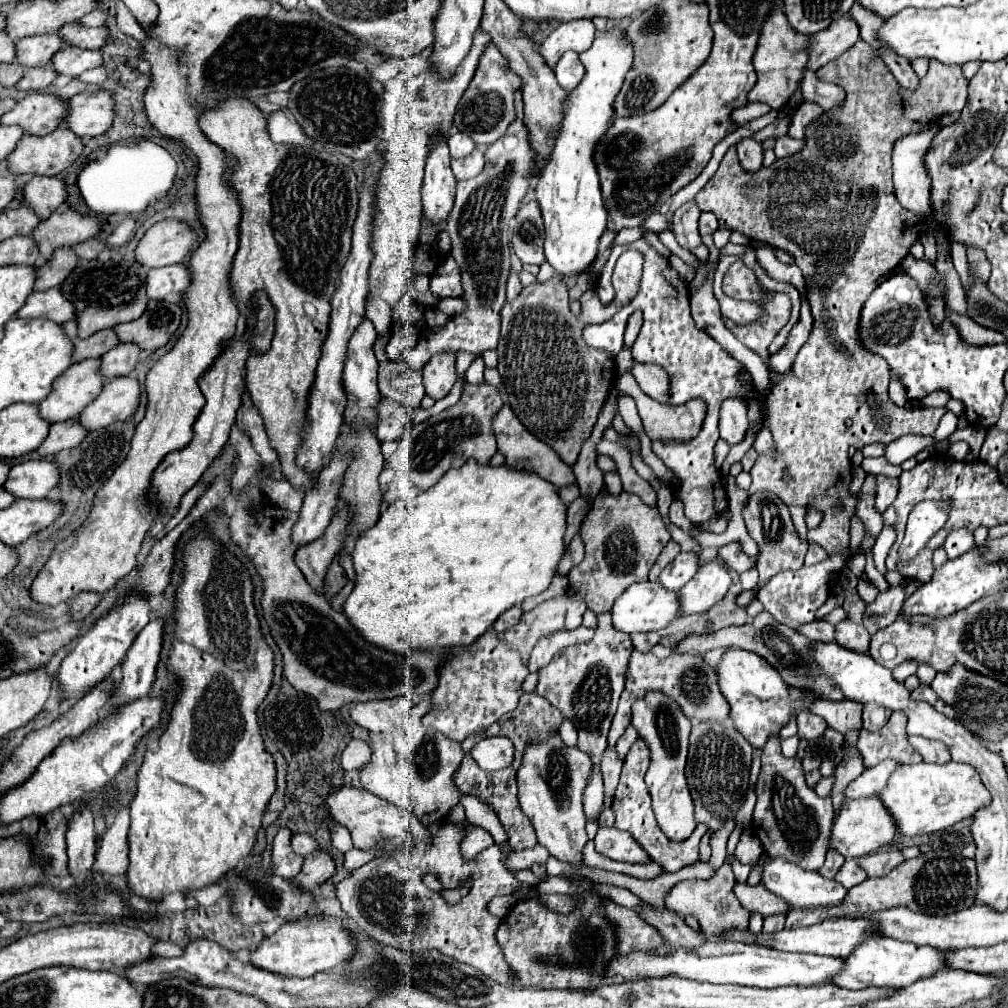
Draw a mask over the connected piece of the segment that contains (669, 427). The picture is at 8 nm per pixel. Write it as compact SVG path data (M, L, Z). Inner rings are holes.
M624 374L616 380L616 390L620 392L626 392L630 394L636 404L638 404L638 414L642 418L642 424L644 424L644 430L646 434L650 436L650 440L662 440L662 442L668 442L668 440L692 440L696 438L696 434L700 432L700 426L704 422L704 414L706 414L706 404L702 400L690 400L682 406L668 406L668 404L660 404L656 400L652 400L648 394L644 394L636 382L636 378L632 374ZM684 416L692 416L692 424L686 424L684 422Z

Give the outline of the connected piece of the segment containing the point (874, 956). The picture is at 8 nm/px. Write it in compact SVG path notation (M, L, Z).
M880 938L880 940L870 940L858 946L854 954L846 956L846 966L844 972L836 976L834 984L852 984L852 986L842 986L850 990L862 990L866 986L894 986L894 988L906 988L914 984L916 980L930 978L946 966L946 952L938 950L934 946L916 946L912 942L898 942L894 938Z

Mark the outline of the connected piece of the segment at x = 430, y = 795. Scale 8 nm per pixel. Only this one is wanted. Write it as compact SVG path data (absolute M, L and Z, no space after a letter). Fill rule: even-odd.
M428 700L416 704L410 710L406 736L394 740L396 762L390 766L372 766L372 764L364 766L360 770L360 782L364 790L372 792L382 800L388 800L390 804L414 814L416 818L432 816L442 810L442 820L444 820L450 808L458 804L460 798L460 790L452 784L450 776L460 766L464 752L458 742L448 740L444 734L438 734L436 730L428 730L422 726L420 718L422 714L426 714L426 710L430 710Z

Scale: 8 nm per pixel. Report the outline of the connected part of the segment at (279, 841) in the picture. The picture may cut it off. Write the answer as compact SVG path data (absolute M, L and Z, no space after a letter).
M280 828L272 842L272 868L280 878L294 878L302 870L302 858L290 850L290 830Z

